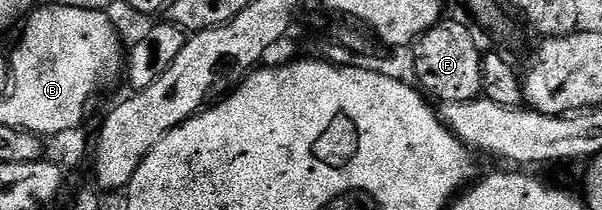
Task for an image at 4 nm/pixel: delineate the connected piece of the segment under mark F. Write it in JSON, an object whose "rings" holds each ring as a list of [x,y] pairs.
{"rings":[[[440,20],[411,46],[411,53],[412,69],[416,72],[419,88],[433,98],[436,96],[437,102],[466,103],[477,100],[483,94],[484,53],[476,46],[475,35],[462,22]]]}

